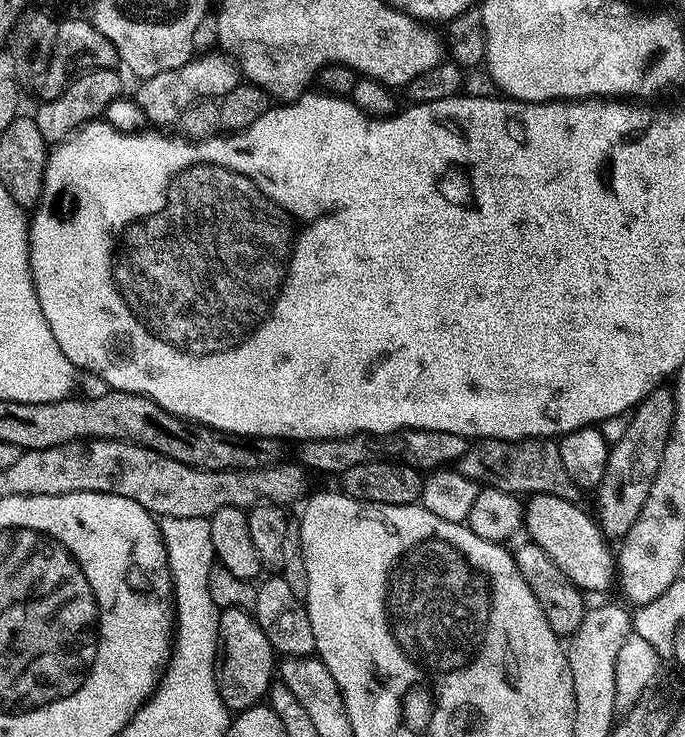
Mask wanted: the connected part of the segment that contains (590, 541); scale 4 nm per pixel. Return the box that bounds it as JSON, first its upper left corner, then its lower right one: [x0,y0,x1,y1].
[523,494,618,593]

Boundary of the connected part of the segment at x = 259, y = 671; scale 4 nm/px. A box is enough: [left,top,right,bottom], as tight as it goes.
[216,608,278,714]

